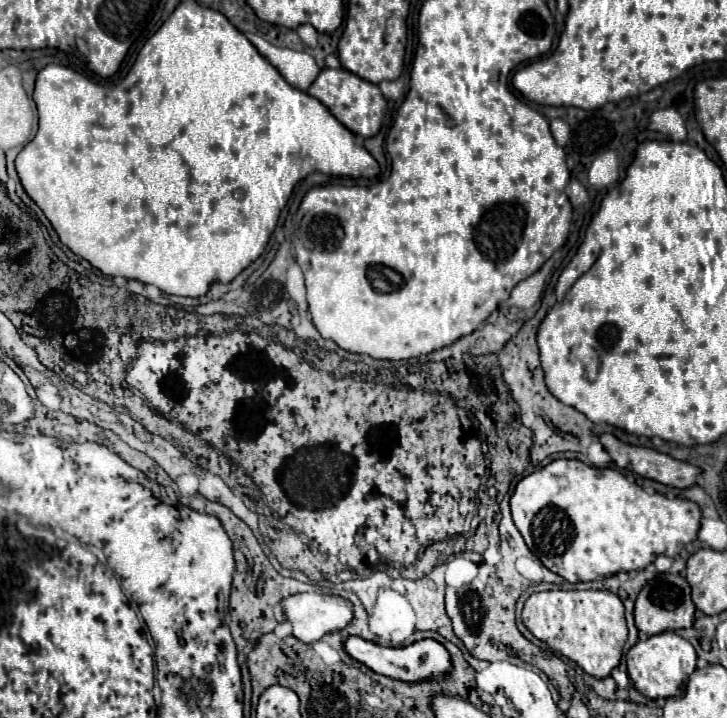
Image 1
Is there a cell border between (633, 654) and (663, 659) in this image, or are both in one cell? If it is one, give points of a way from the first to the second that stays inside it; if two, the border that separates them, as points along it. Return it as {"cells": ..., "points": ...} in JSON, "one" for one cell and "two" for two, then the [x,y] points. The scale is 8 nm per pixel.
{"cells":"one","points":[[637,650]]}

